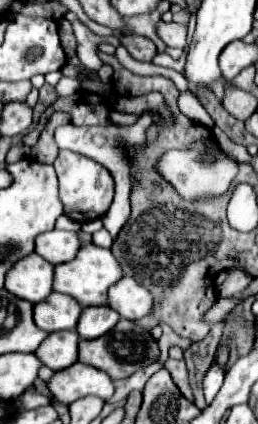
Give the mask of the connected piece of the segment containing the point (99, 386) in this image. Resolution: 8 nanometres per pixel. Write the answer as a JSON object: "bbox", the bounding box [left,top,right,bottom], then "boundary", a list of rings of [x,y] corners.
{"bbox":[47,362,115,404],"boundary":[[[75,362],[71,368],[55,372],[47,380],[47,388],[61,404],[71,404],[85,396],[99,396],[103,400],[109,400],[115,390],[113,380],[105,372],[93,366],[85,366],[81,362]]]}

